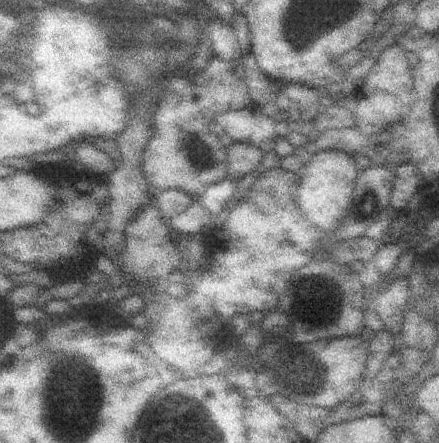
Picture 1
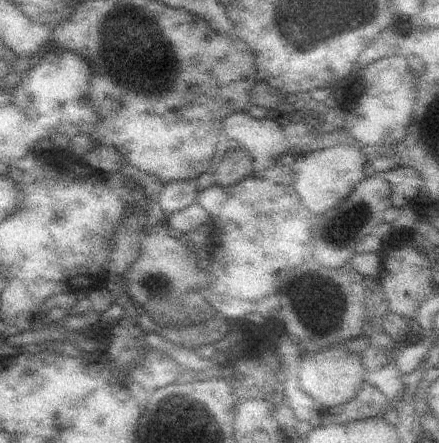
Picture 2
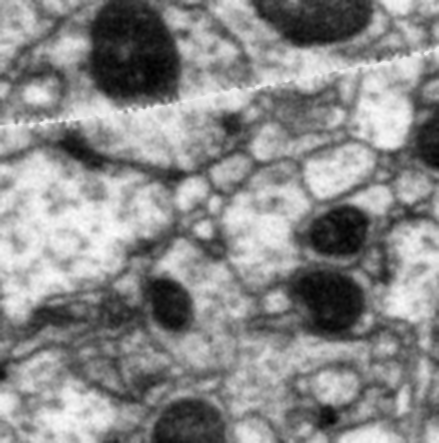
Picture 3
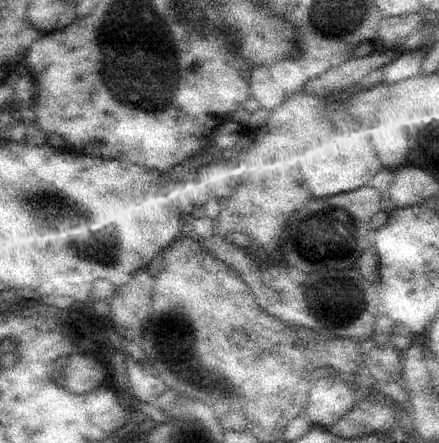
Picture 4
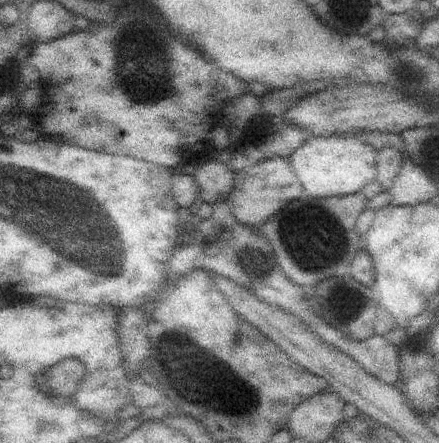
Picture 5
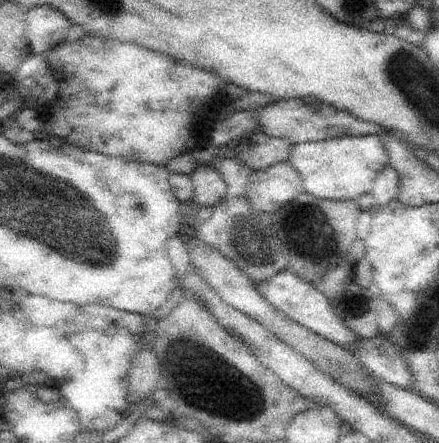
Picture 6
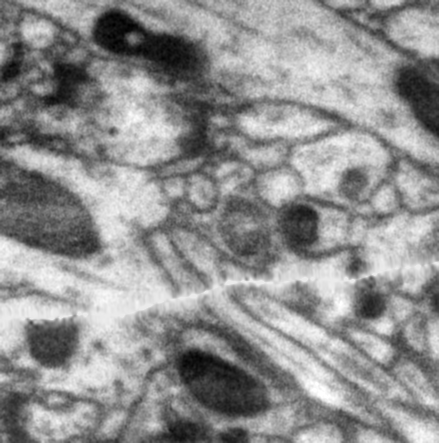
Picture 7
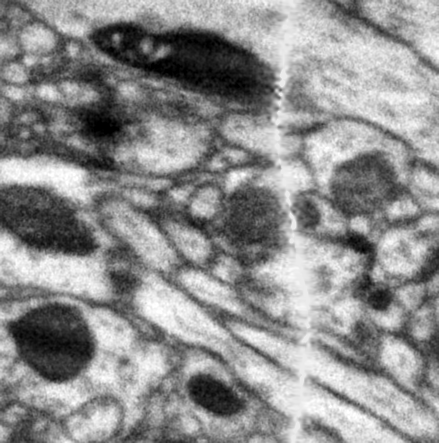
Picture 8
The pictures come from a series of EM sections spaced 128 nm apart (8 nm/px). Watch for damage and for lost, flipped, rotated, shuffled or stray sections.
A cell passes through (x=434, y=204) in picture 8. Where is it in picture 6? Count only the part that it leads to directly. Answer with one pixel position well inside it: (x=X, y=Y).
(x=420, y=185)

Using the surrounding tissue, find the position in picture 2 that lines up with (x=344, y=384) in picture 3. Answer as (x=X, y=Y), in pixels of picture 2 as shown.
(x=337, y=385)

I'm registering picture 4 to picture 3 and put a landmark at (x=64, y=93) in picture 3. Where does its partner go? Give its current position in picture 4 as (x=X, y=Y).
(x=66, y=92)

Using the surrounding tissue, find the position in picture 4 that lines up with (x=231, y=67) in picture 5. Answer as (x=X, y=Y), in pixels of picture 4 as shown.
(x=226, y=68)

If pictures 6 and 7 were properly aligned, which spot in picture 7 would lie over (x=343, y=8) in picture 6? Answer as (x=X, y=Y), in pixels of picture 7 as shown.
(x=337, y=8)

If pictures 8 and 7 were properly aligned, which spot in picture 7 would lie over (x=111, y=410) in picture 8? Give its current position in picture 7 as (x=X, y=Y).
(x=117, y=403)

